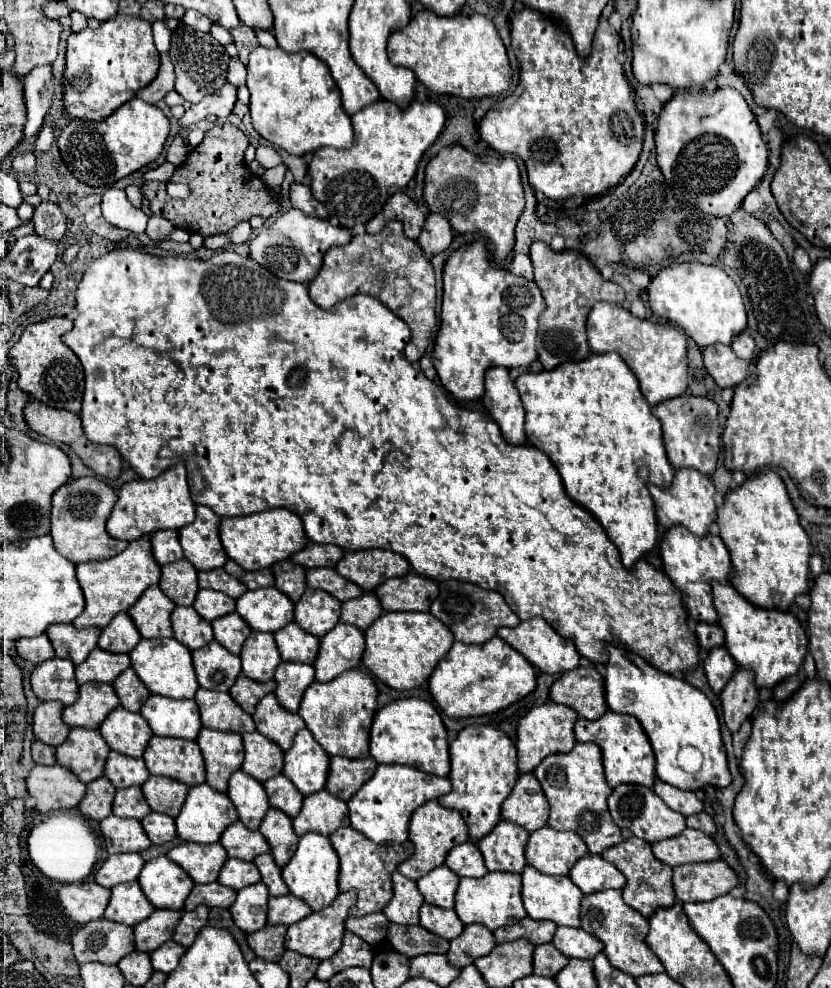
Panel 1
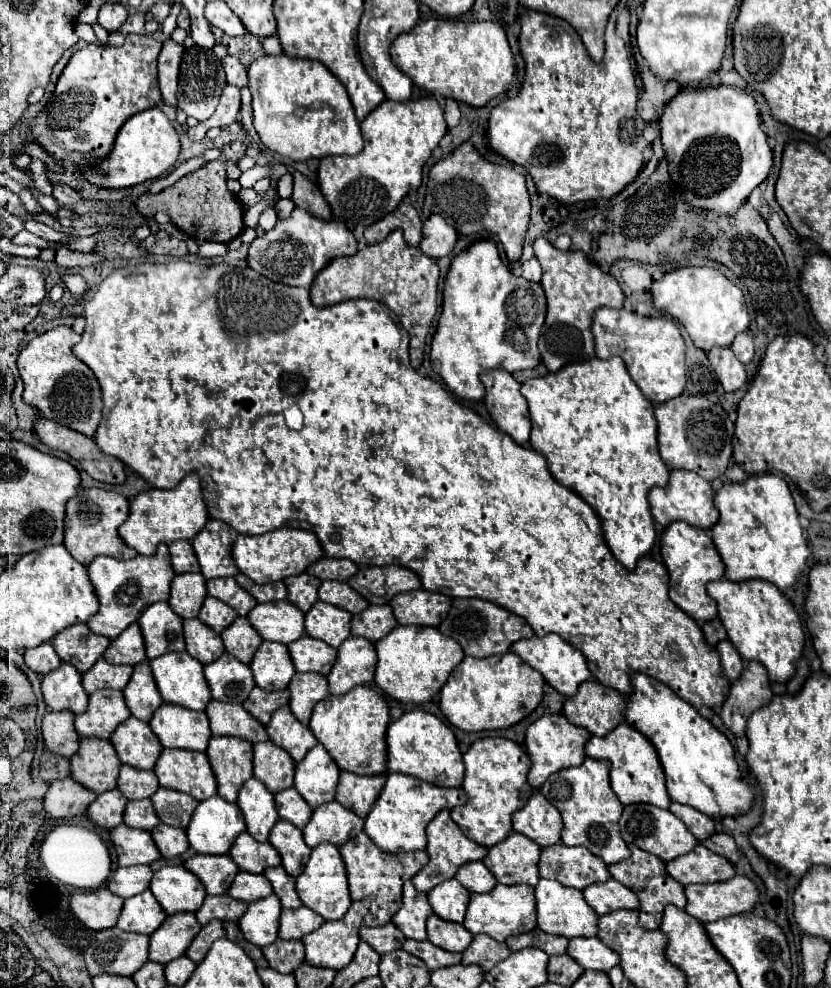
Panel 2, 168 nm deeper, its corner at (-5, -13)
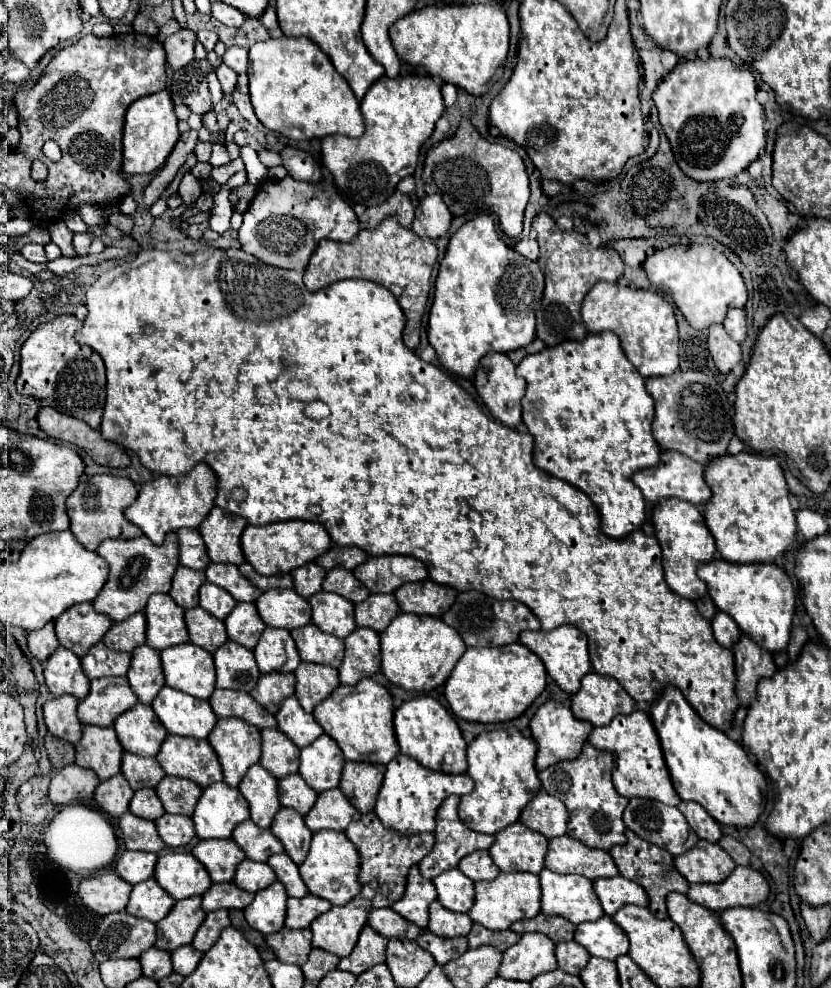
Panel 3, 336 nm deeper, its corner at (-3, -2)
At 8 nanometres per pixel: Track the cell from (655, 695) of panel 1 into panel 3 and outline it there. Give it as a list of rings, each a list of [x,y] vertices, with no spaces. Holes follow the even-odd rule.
[[[666,687],[650,705],[650,717],[678,795],[684,801],[700,803],[722,825],[752,827],[762,813],[762,795],[768,785],[764,773],[750,761],[748,753],[730,741],[726,733],[704,723],[674,687]]]

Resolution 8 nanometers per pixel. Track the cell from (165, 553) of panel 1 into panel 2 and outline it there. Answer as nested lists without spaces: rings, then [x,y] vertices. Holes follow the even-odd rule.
[[[178,540],[168,544],[170,550],[170,562],[174,568],[174,574],[184,574],[184,572],[198,572],[200,566],[196,562],[196,554],[192,550],[192,544],[188,540]]]

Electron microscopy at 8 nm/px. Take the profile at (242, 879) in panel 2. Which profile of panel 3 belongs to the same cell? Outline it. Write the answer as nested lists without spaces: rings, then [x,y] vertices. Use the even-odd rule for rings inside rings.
[[[244,859],[238,865],[236,877],[234,877],[234,883],[250,893],[266,889],[274,881],[276,881],[276,873],[268,867],[268,863],[258,863],[252,859]]]

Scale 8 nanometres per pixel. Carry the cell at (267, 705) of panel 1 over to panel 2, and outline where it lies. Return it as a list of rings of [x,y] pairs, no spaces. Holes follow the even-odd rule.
[[[282,706],[272,714],[266,732],[276,746],[284,748],[294,758],[294,762],[300,762],[306,756],[306,752],[318,744],[312,730],[300,724],[288,710],[288,706]]]

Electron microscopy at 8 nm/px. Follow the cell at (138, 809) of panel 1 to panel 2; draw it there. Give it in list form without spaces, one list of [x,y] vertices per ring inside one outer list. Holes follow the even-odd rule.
[[[132,800],[126,804],[126,812],[124,812],[124,822],[130,828],[140,828],[140,830],[152,830],[154,826],[158,826],[158,816],[154,812],[152,802],[146,800]]]

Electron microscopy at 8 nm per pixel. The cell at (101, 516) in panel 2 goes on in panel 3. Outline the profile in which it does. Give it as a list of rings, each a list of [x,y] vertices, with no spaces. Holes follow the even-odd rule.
[[[106,473],[84,477],[66,501],[70,523],[72,523],[70,531],[90,551],[96,551],[104,539],[118,539],[118,537],[134,539],[134,537],[144,535],[140,527],[132,525],[124,517],[124,509],[128,505],[132,505],[136,501],[136,497],[138,497],[138,487],[126,477],[114,477],[114,475],[106,475]]]

